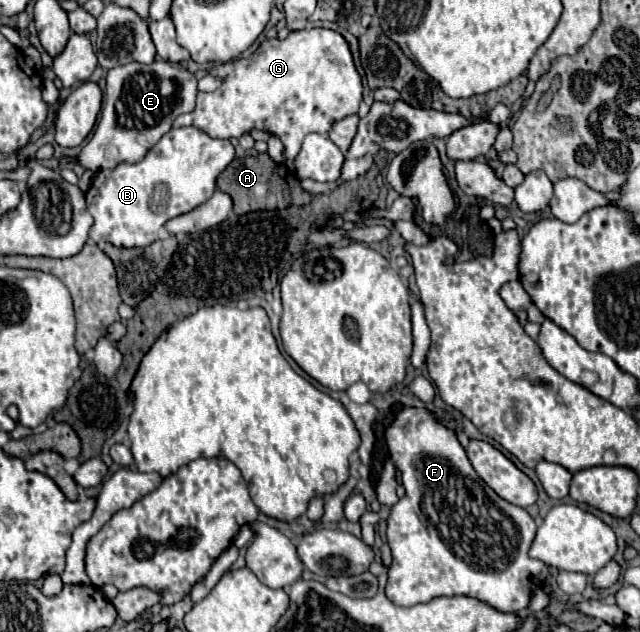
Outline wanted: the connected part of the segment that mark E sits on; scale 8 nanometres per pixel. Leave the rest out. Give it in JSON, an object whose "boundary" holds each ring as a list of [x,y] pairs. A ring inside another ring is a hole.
{"boundary":[[[166,60],[152,64],[126,64],[108,70],[106,102],[90,142],[78,154],[78,164],[86,170],[112,170],[118,164],[136,164],[172,128],[176,116],[192,112],[196,100],[196,76],[174,68]]]}

